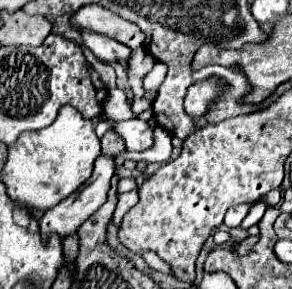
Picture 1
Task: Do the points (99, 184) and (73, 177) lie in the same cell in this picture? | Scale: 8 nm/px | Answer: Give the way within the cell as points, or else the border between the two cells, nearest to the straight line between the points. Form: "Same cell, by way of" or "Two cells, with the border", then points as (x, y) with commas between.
Two cells, with the border (49, 209), (62, 203), (64, 199), (67, 199), (67, 196), (74, 194), (90, 179), (94, 170), (95, 160), (101, 155)

